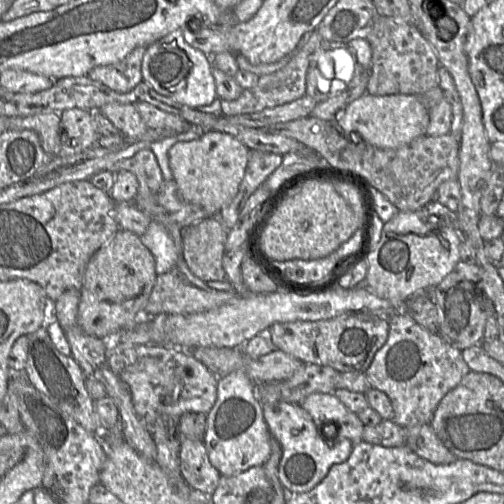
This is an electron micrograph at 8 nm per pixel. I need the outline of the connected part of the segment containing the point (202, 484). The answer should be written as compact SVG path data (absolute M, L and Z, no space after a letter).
M182 437L179 461L180 473L192 489L214 493L222 475L211 464L203 441Z

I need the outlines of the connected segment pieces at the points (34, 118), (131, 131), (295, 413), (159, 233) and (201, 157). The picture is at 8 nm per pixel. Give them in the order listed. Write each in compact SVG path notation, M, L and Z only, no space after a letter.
M45 112L35 115L23 116L23 117L10 117L9 118L9 130L33 130L35 131L41 142L41 146L44 151L50 156L56 155L61 147L61 117L57 112Z
M108 103L100 108L100 112L118 129L126 142L140 138L148 130L135 104Z
M264 402L263 416L271 437L282 447L279 479L290 493L301 493L314 488L335 465L346 461L355 444L346 438L321 434L311 415L299 404L292 402Z
M151 221L145 233L139 238L155 258L157 275L168 272L176 265L179 259L176 245L161 223Z
M206 131L200 138L179 141L169 150L169 167L179 196L201 206L207 216L217 216L238 192L249 160L250 149L236 138L220 131Z

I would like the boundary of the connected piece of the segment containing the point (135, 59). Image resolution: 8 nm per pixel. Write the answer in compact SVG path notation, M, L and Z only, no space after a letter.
M146 46L137 47L122 61L113 65L97 66L87 76L117 93L130 92L143 81L141 64L145 51Z

